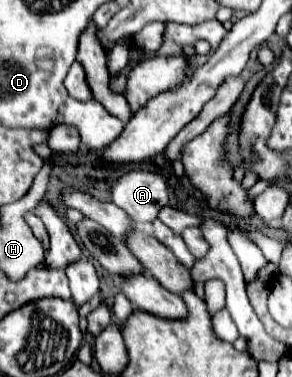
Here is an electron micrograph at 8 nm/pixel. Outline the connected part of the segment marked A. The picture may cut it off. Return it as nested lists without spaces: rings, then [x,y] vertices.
[[[131,170],[131,172],[125,172],[113,186],[113,204],[117,204],[119,208],[123,208],[131,220],[137,224],[137,226],[143,226],[143,224],[151,224],[159,210],[163,206],[167,206],[167,184],[165,180],[155,174],[155,172],[143,172],[143,170]]]

